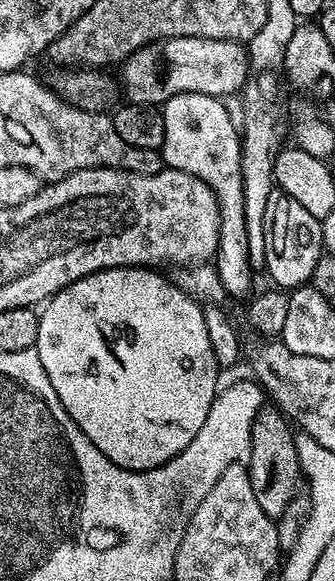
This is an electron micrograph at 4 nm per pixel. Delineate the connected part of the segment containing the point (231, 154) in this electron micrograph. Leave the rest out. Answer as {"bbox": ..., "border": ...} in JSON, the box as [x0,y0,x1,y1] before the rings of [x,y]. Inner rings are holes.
{"bbox":[161,93,253,296],"border":[[[177,93],[162,104],[161,110],[165,121],[165,141],[161,148],[163,162],[172,171],[184,171],[205,181],[217,197],[219,240],[213,266],[228,296],[243,295],[251,287],[253,272],[245,237],[240,128],[229,121],[226,102],[205,93]]]}

